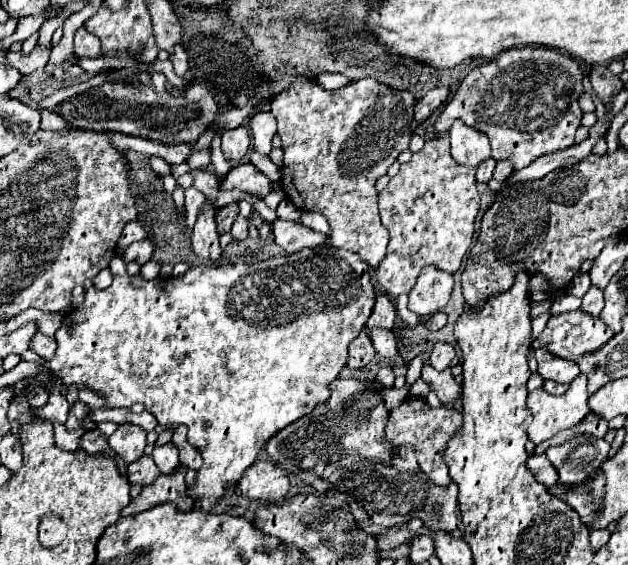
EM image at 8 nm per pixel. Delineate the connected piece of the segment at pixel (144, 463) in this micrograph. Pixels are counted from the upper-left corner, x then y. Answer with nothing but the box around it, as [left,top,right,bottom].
[128,455,160,485]

